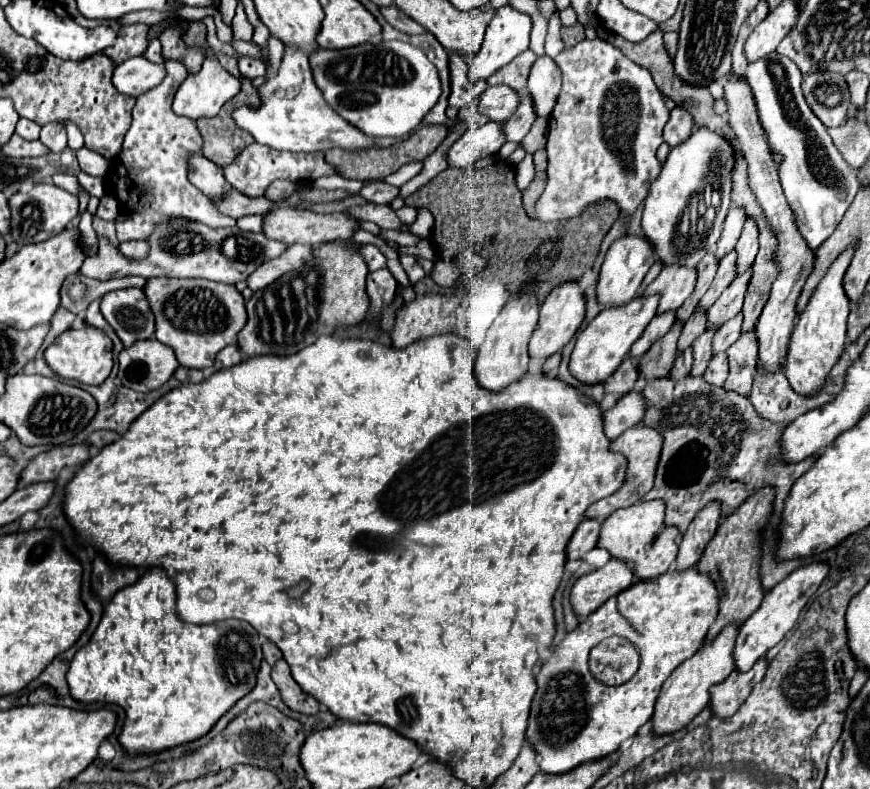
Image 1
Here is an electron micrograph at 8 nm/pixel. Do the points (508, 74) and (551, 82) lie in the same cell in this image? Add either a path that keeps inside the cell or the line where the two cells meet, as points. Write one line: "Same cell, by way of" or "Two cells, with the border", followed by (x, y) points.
Two cells, with the border (526, 90), (531, 66), (535, 63), (535, 60), (538, 57)

